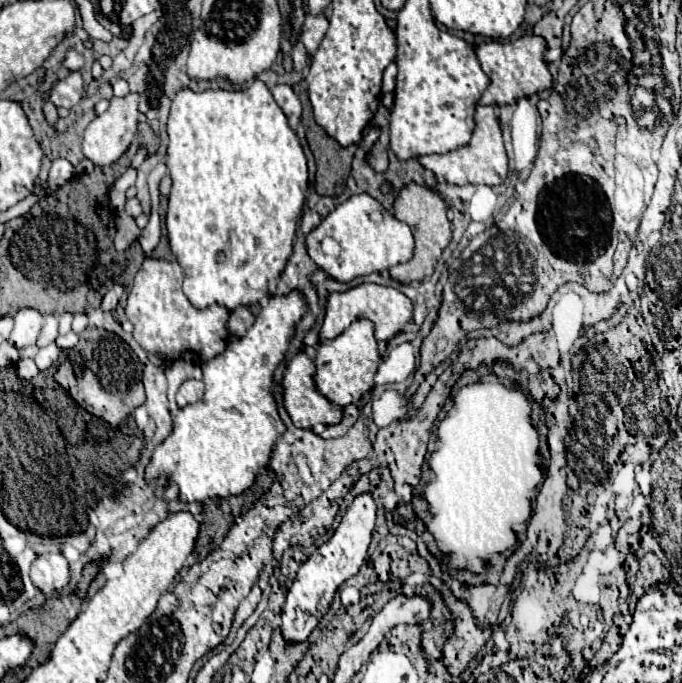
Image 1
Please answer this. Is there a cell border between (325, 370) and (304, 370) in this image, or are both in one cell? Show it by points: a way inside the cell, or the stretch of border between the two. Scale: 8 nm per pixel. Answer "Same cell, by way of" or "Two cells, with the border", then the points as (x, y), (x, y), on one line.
Two cells, with the border (315, 361), (316, 373), (314, 380), (318, 392), (328, 398), (328, 400), (331, 400), (337, 407), (343, 407)

